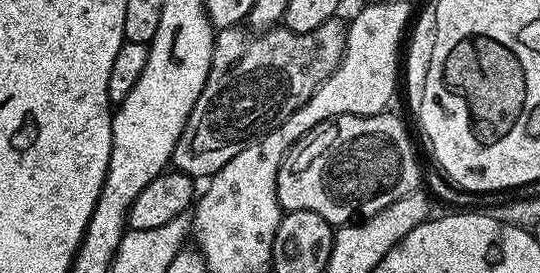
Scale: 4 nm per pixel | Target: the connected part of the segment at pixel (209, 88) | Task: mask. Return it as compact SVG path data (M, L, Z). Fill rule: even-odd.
M340 17L329 18L319 28L315 28L310 34L293 34L290 37L289 50L297 54L301 63L285 62L281 70L269 70L269 37L265 32L258 33L257 38L249 39L241 31L240 25L226 26L218 29L213 44L213 59L209 70L209 78L205 81L203 92L195 104L195 108L189 117L189 125L179 136L179 140L173 149L172 165L180 173L192 176L194 179L208 179L214 173L215 167L222 161L221 150L228 151L232 142L240 143L250 136L257 136L266 128L282 118L291 116L301 106L306 98L312 96L317 85L340 64L341 57L345 55L346 23L340 22Z

